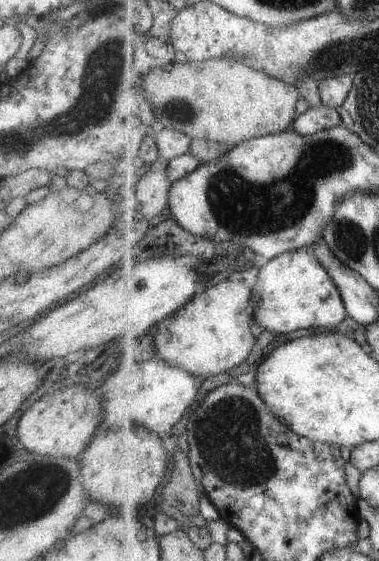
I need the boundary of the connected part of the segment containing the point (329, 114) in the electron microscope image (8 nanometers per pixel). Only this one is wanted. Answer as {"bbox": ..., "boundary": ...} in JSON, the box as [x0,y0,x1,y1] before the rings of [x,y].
{"bbox":[292,104,343,135],"boundary":[[[322,104],[311,107],[306,113],[299,114],[292,129],[302,135],[314,135],[319,131],[339,126],[341,121],[343,122],[343,119],[337,108]]]}

